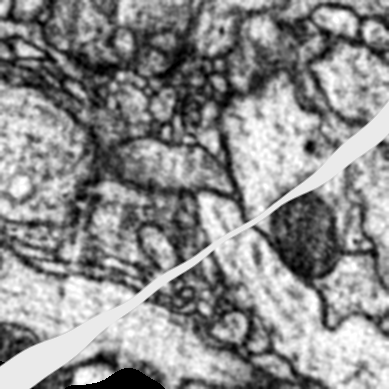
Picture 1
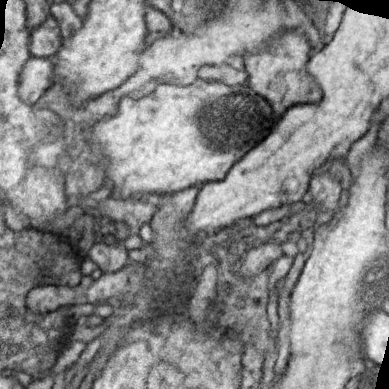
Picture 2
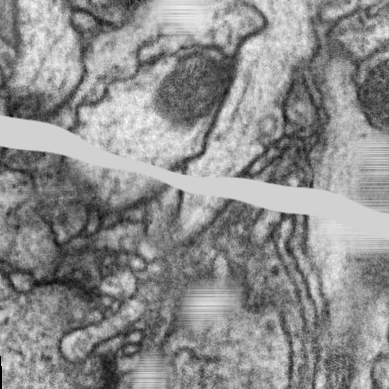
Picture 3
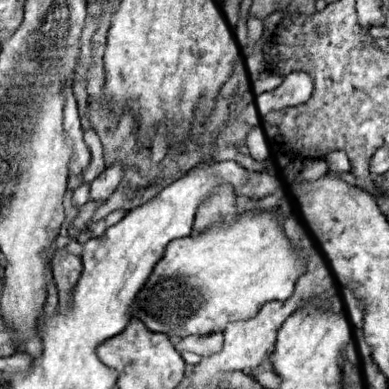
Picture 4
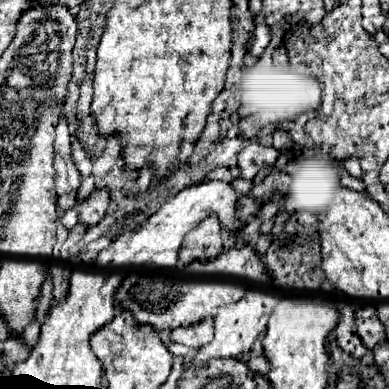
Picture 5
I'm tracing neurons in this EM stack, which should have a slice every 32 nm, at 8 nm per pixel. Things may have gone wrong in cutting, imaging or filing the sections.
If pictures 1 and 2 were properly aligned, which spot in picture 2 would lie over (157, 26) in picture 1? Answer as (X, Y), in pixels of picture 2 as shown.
(31, 266)

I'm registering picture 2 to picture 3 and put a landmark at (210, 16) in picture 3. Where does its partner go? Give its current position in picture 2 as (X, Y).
(274, 69)

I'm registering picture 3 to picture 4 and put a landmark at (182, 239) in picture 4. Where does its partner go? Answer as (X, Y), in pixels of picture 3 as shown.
(191, 155)

